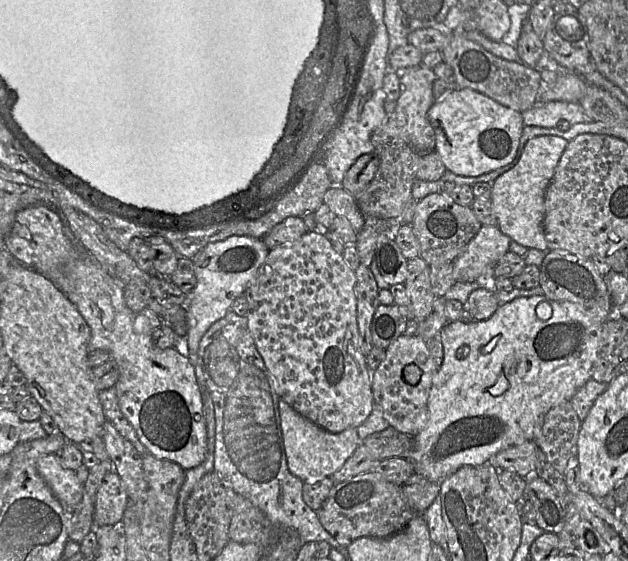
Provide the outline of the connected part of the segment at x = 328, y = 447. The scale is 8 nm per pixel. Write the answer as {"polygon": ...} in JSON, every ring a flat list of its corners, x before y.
{"polygon":[[281,398,278,407,288,468,304,483,314,483,325,477,331,477,361,444,357,428,332,433,306,419]]}

